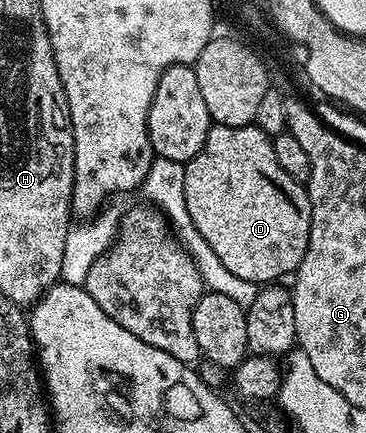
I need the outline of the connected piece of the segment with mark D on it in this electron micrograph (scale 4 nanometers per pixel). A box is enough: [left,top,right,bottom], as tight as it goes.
[183,124,311,284]

